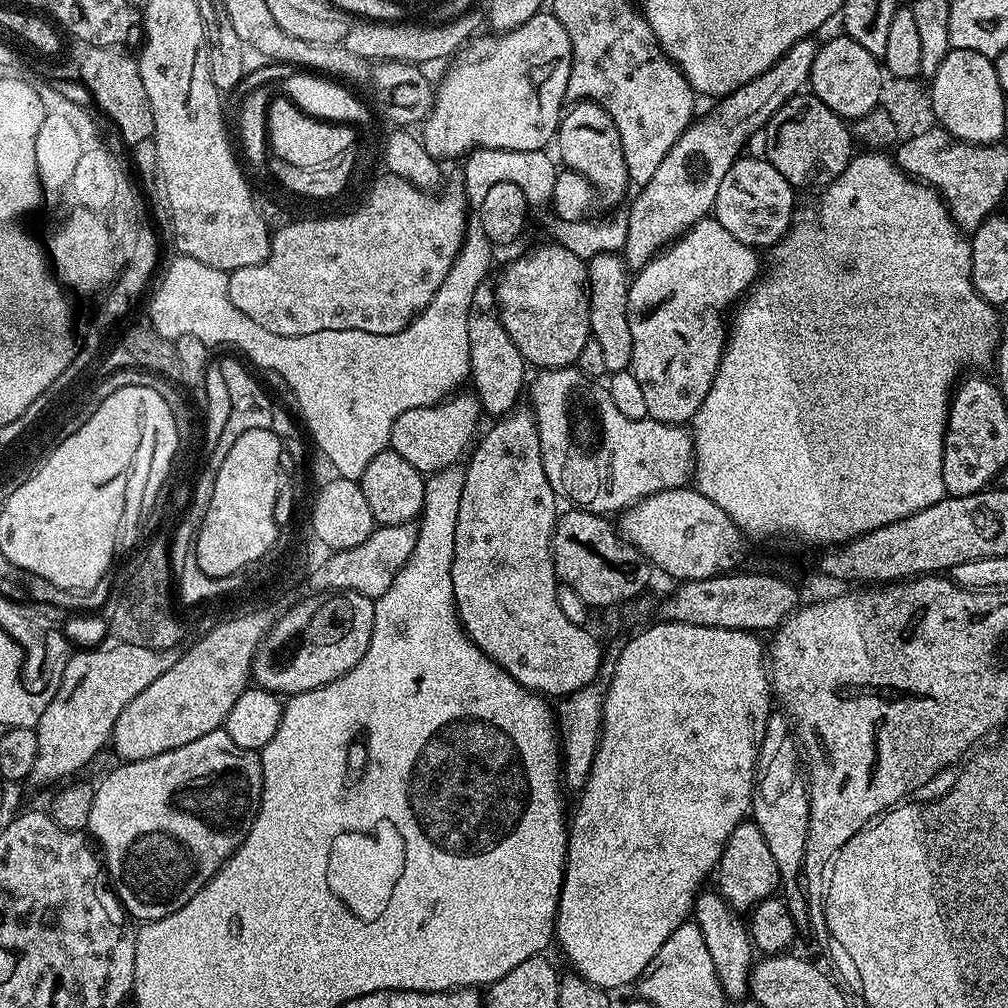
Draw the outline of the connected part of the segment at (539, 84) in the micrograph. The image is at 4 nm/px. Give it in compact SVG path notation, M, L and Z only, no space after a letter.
M541 10L534 14L534 18L530 18L530 22L522 22L522 26L518 26L513 32L487 35L477 35L475 38L469 39L459 49L455 59L451 61L451 63L453 62L452 69L441 78L440 84L438 80L438 83L435 85L434 107L428 119L422 125L422 139L426 154L433 156L437 162L456 159L459 161L461 158L467 157L468 153L473 152L476 148L489 148L490 150L544 150L549 147L548 143L551 145L555 141L556 133L560 130L562 113L566 108L568 83L570 82L570 66L572 65L570 34L566 34L566 26L562 26L562 22L558 22L558 18L552 15L551 11Z

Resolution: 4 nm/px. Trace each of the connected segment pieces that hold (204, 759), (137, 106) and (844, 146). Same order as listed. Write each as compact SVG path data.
M217 730L210 734L202 734L202 738L194 738L194 742L186 742L186 746L166 750L154 758L130 760L117 763L117 765L117 768L101 784L95 785L94 806L90 810L90 822L87 831L90 836L92 832L93 837L91 836L91 839L95 841L98 848L98 843L100 843L101 849L99 848L99 851L102 853L102 864L106 869L110 887L121 904L124 905L124 910L129 917L136 919L137 916L137 921L140 922L161 920L178 910L182 910L182 906L186 906L186 902L190 902L190 898L194 898L194 894L198 894L198 890L202 890L202 886L206 886L206 882L210 882L210 878L214 878L214 874L234 855L238 846L246 838L246 834L256 817L256 811L260 809L260 799L262 798L264 775L262 774L260 758L256 752L238 746L234 742L234 738L230 738L228 732Z
M120 46L89 47L88 53L80 60L78 79L90 90L95 107L100 107L116 123L121 138L128 146L135 146L153 139L154 110L150 106L150 98L146 98L146 86L142 86L139 59L124 50Z
M801 94L790 98L768 120L762 129L763 155L797 190L823 189L833 184L846 170L854 155L853 133L849 125L826 102L817 96Z

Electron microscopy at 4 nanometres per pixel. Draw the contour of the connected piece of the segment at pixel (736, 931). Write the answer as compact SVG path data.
M701 891L694 905L694 922L702 930L702 938L706 938L706 950L710 950L710 959L714 962L714 970L720 979L720 985L729 1001L747 997L750 992L754 949L752 937L748 934L748 925L741 913L733 908L719 891Z

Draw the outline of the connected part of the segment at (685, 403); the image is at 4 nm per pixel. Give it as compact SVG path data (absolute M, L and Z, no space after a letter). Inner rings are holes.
M705 218L699 220L685 236L672 241L646 267L631 277L628 285L628 317L632 339L630 371L642 386L646 410L651 419L663 424L684 426L696 417L702 402L706 402L714 374L721 369L720 359L726 343L724 311L728 307L731 309L757 283L761 272L760 260L756 256L759 256L757 249L738 242L738 238L734 238L734 234L730 234L730 230L726 230L726 226L714 218Z

